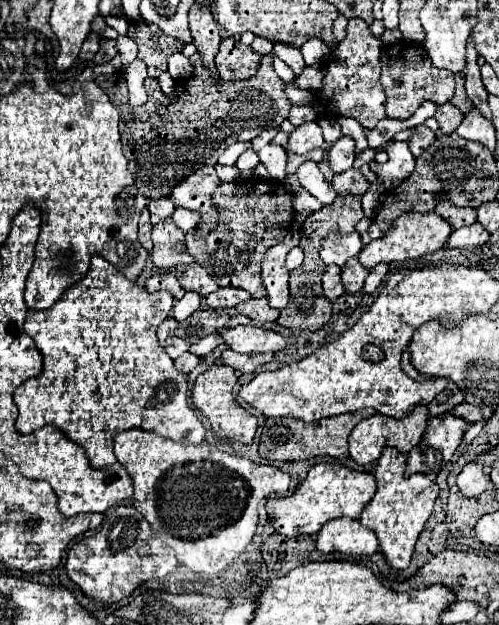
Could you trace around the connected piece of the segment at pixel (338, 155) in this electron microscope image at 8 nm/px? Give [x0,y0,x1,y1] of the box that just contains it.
[328,137,354,173]

